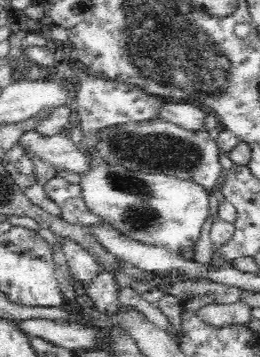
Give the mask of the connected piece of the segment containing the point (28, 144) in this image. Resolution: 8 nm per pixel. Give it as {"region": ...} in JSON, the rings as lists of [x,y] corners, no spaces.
{"region":[[[33,130],[25,132],[18,140],[24,156],[45,162],[54,170],[70,170],[80,174],[93,162],[85,152],[77,149],[76,143],[63,131],[56,136],[42,136]]]}

